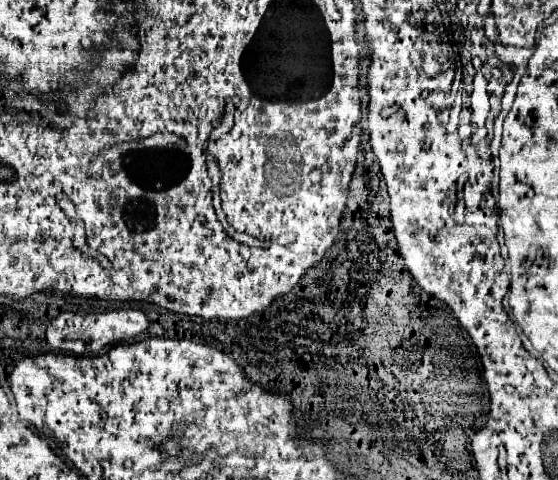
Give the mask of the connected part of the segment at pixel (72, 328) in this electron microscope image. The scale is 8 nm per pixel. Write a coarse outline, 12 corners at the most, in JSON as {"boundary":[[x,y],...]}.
{"boundary":[[141,310],[63,312],[47,344],[75,356],[99,354],[149,328]]}

